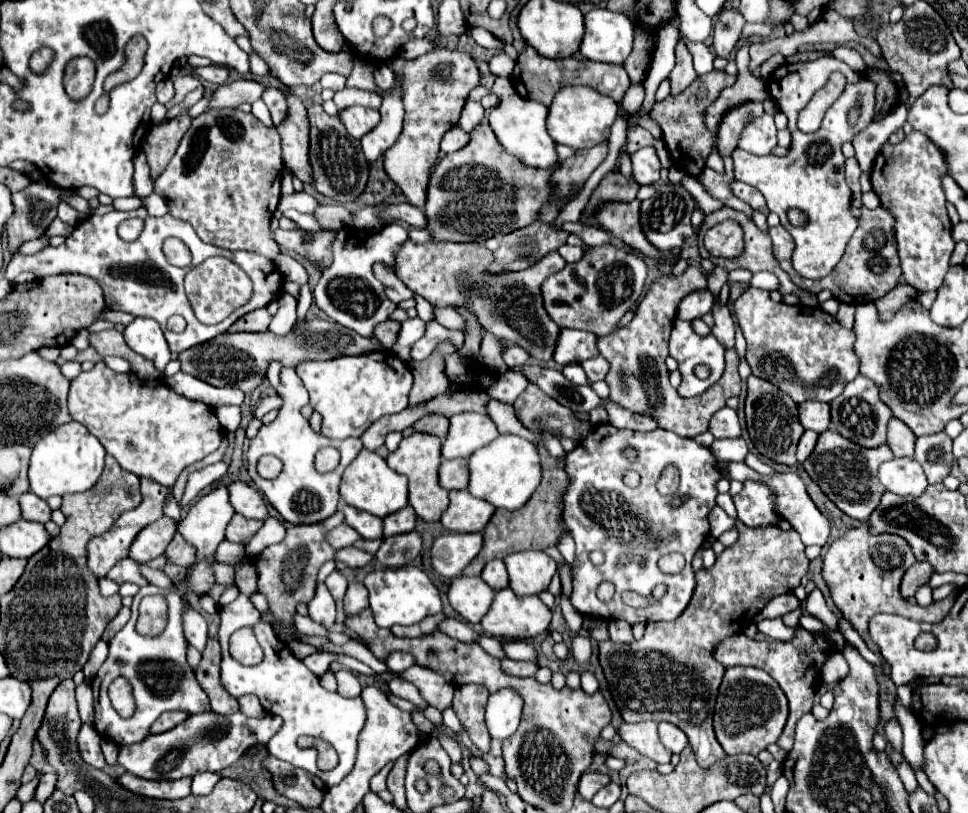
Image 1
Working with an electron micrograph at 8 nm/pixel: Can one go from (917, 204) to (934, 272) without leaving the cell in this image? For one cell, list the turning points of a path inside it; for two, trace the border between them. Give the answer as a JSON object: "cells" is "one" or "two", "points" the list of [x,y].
{"cells":"one","points":[[924,233]]}

